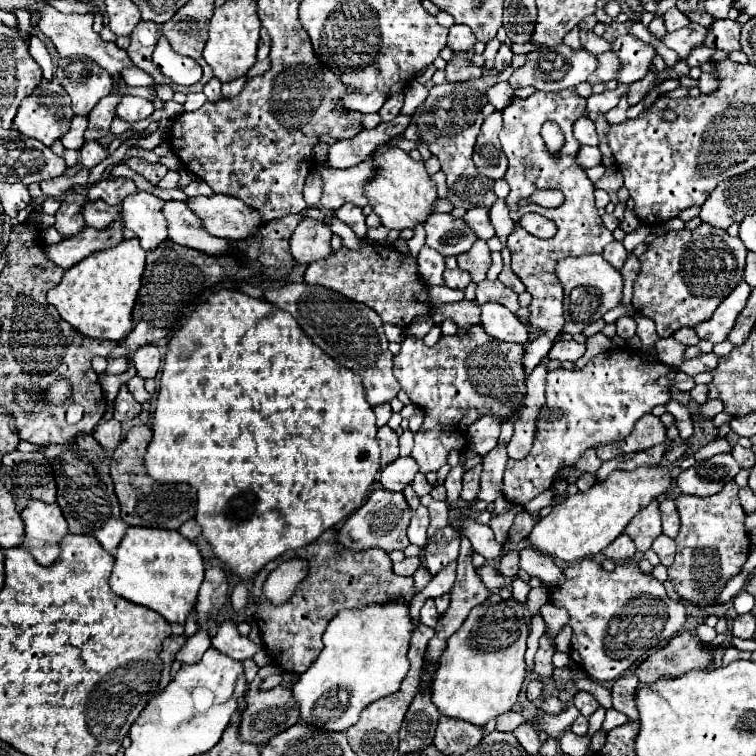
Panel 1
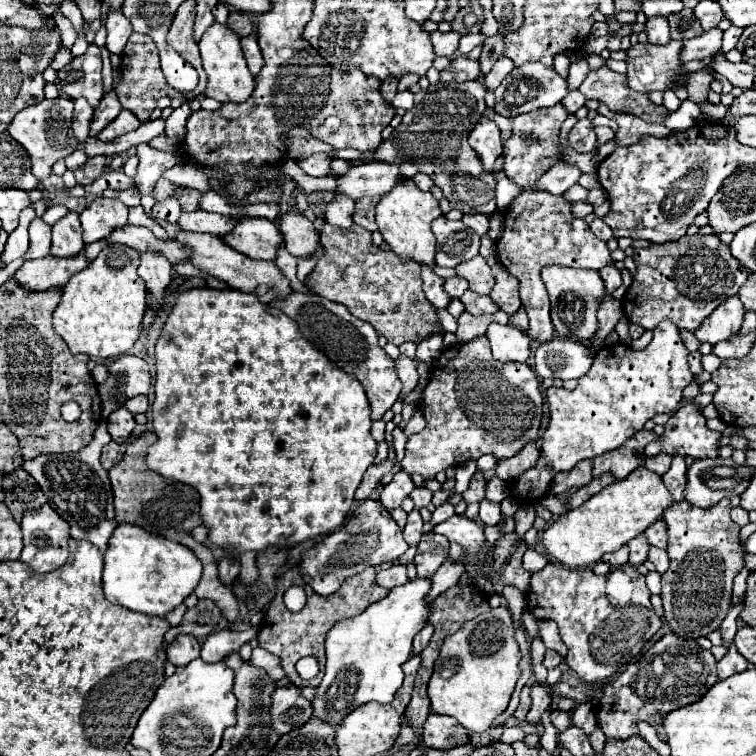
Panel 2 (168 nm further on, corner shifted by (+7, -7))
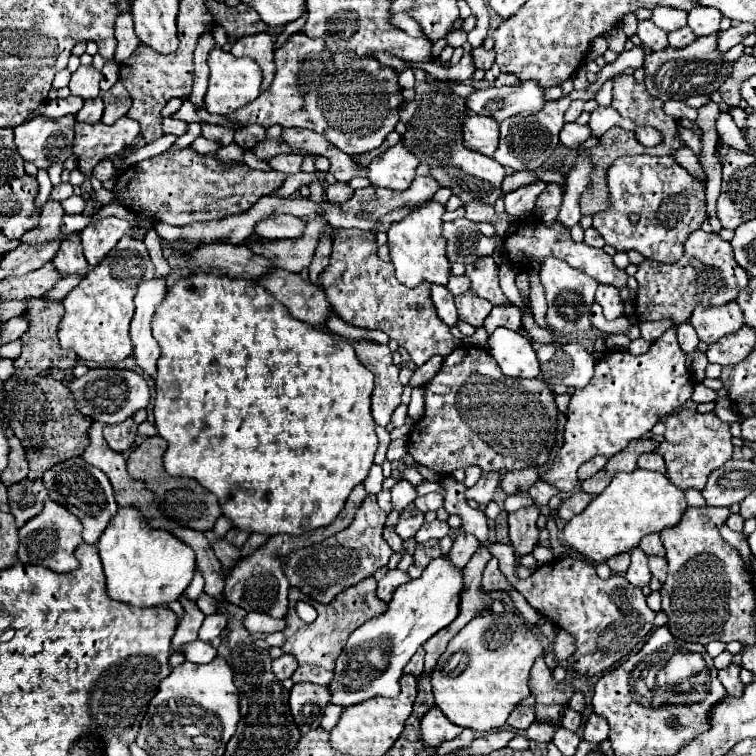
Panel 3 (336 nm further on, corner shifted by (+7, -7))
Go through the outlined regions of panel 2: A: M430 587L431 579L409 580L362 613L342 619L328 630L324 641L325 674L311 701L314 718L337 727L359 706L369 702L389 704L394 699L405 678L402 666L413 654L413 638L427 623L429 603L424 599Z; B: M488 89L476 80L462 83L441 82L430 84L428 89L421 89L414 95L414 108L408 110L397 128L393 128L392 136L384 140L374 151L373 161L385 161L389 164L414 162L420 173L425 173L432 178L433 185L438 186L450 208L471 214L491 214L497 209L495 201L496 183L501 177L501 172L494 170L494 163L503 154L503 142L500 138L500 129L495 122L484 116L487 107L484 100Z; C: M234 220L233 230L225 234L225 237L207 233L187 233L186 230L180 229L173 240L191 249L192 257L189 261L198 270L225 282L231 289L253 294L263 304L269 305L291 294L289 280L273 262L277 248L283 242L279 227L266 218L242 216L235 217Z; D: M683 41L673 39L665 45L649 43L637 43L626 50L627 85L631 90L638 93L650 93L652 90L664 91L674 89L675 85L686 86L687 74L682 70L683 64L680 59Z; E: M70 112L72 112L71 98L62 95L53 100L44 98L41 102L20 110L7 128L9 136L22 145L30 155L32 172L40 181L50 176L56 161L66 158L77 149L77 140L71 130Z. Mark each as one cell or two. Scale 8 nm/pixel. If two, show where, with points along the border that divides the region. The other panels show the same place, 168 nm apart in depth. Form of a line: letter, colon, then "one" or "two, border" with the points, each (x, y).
A: one
B: two, border (483, 115), (469, 132), (467, 141), (477, 155), (482, 167), (496, 181)
C: two, border (222, 237), (221, 239), (233, 249), (237, 249), (249, 257), (272, 261)
D: one
E: one

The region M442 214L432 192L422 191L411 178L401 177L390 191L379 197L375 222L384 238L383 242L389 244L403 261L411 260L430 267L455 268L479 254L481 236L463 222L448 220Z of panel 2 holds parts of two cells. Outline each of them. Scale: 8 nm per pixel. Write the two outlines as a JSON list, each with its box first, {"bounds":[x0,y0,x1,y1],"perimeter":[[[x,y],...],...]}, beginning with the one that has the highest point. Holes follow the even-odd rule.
[{"bounds":[375,177,442,267],"perimeter":[[[401,177],[390,191],[379,197],[375,222],[384,238],[383,242],[389,244],[391,250],[402,257],[403,261],[411,260],[434,267],[436,237],[431,225],[442,214],[432,192],[422,191],[411,178]]]},{"bounds":[431,215,481,268],"perimeter":[[[442,215],[432,221],[431,227],[436,237],[435,266],[455,268],[461,262],[471,260],[479,254],[481,236],[465,226],[463,222],[448,220],[446,216]]]}]

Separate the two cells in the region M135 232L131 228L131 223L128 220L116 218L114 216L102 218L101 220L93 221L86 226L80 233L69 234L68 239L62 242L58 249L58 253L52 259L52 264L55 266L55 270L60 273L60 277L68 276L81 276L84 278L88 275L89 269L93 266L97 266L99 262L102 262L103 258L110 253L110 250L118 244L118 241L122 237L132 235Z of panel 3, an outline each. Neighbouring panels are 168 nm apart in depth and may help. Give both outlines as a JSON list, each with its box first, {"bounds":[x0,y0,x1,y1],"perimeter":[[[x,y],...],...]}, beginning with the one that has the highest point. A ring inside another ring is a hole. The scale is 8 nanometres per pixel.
[{"bounds":[81,216,133,267],"perimeter":[[[114,216],[93,221],[81,230],[83,253],[90,267],[102,262],[122,237],[133,232],[130,221]]]},{"bounds":[52,233,90,278],"perimeter":[[[79,233],[69,234],[68,239],[62,242],[58,253],[52,259],[55,270],[60,273],[60,277],[81,276],[84,278],[88,275],[90,264],[88,264],[83,253],[81,236]]]}]

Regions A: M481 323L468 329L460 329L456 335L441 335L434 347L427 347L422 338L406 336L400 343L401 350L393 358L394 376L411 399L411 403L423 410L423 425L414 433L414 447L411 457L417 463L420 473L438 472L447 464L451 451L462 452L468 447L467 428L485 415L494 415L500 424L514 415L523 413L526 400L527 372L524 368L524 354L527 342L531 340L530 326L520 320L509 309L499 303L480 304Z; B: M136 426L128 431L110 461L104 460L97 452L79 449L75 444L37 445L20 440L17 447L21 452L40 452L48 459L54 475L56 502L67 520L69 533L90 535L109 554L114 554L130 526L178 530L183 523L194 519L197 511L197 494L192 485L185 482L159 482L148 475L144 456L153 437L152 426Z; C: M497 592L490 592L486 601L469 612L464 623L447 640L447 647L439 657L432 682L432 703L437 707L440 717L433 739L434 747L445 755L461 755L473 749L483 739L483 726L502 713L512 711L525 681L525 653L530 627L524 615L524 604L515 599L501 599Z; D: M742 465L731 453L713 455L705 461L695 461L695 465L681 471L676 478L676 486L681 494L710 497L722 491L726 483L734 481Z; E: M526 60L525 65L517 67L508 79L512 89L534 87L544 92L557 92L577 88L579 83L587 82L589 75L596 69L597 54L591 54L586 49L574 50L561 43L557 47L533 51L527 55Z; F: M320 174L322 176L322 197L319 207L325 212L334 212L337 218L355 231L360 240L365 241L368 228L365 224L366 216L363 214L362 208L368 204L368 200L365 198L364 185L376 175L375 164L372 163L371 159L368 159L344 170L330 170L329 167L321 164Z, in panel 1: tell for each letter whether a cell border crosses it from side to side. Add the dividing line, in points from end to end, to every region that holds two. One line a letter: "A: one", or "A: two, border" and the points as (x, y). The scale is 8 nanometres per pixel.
A: two, border (479, 325), (499, 341), (519, 342), (523, 346)
B: two, border (109, 461), (109, 473), (114, 493), (119, 503), (120, 516), (129, 526)
C: two, border (440, 715), (460, 718), (482, 727)
D: one
E: one
F: two, border (362, 207), (352, 202), (345, 202), (334, 212)

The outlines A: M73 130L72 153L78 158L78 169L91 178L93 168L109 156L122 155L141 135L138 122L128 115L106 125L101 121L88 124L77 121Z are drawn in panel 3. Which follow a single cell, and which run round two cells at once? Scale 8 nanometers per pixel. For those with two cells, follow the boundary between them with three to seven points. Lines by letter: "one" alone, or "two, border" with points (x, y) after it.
A: one

